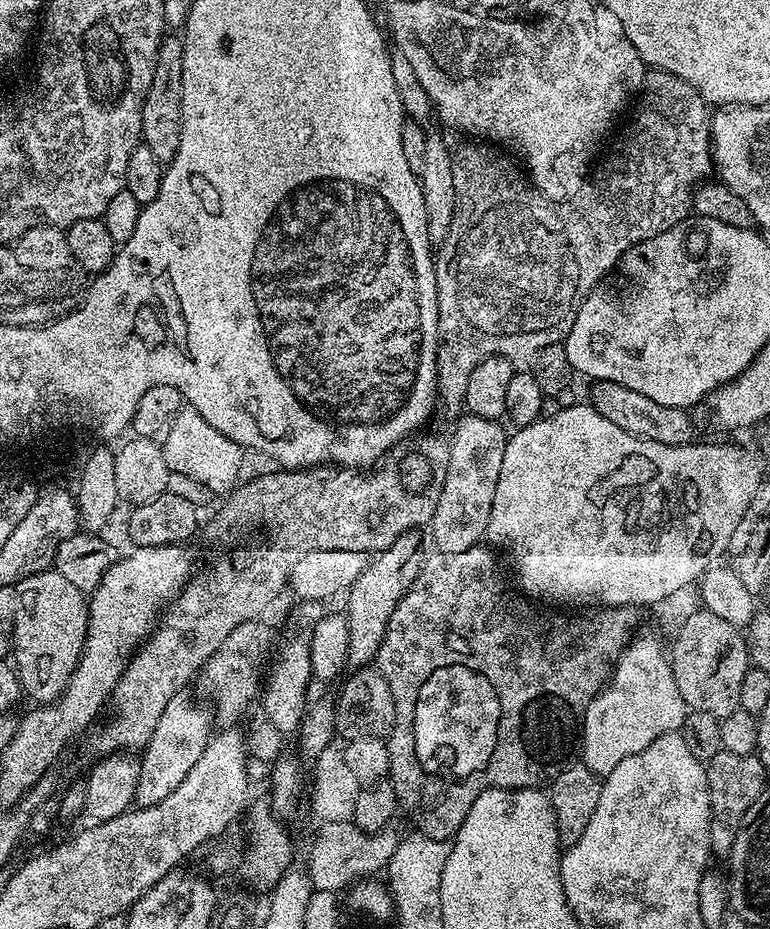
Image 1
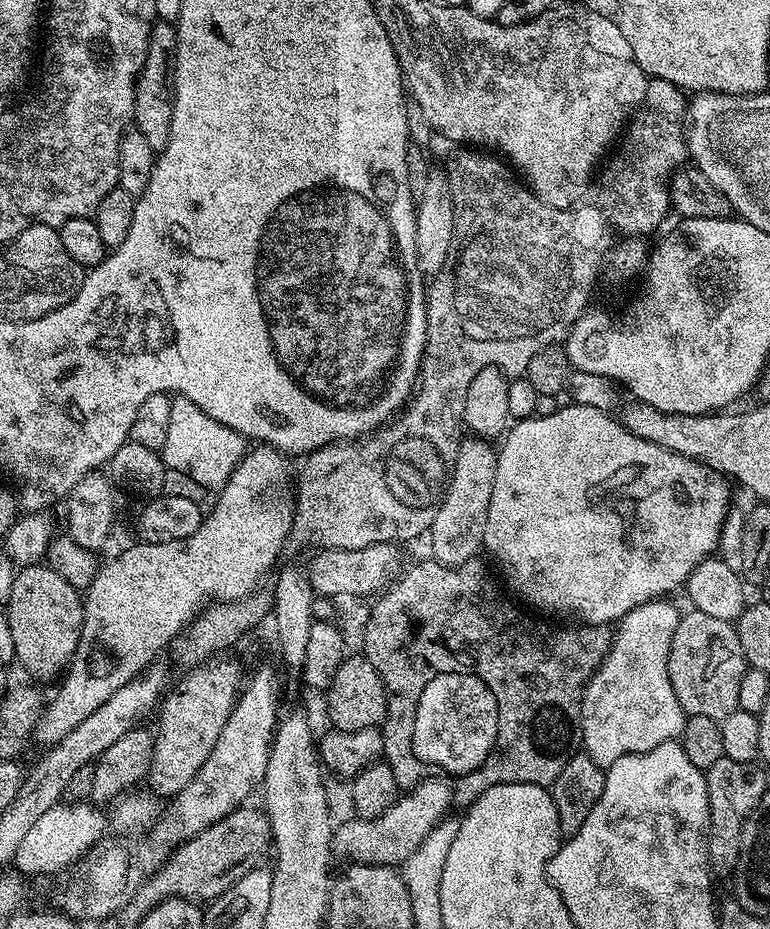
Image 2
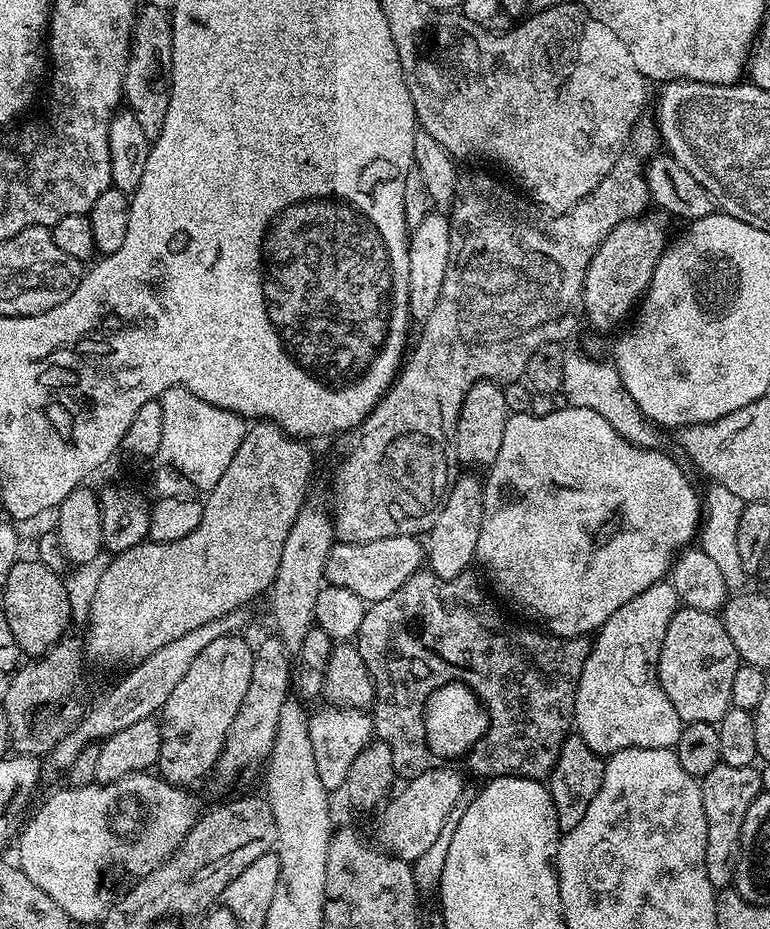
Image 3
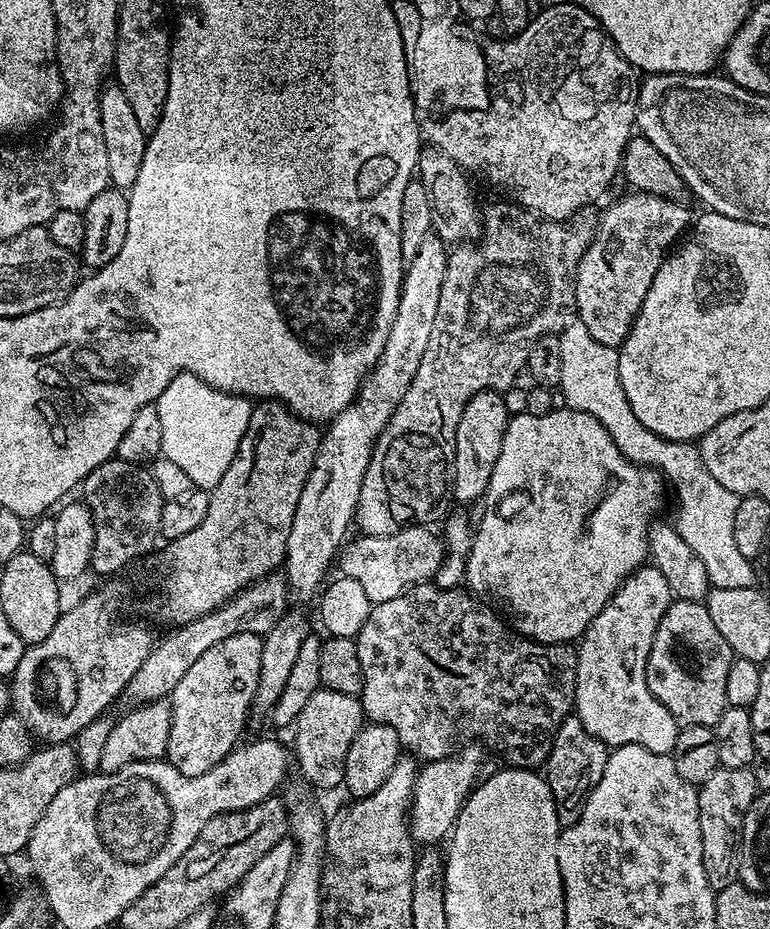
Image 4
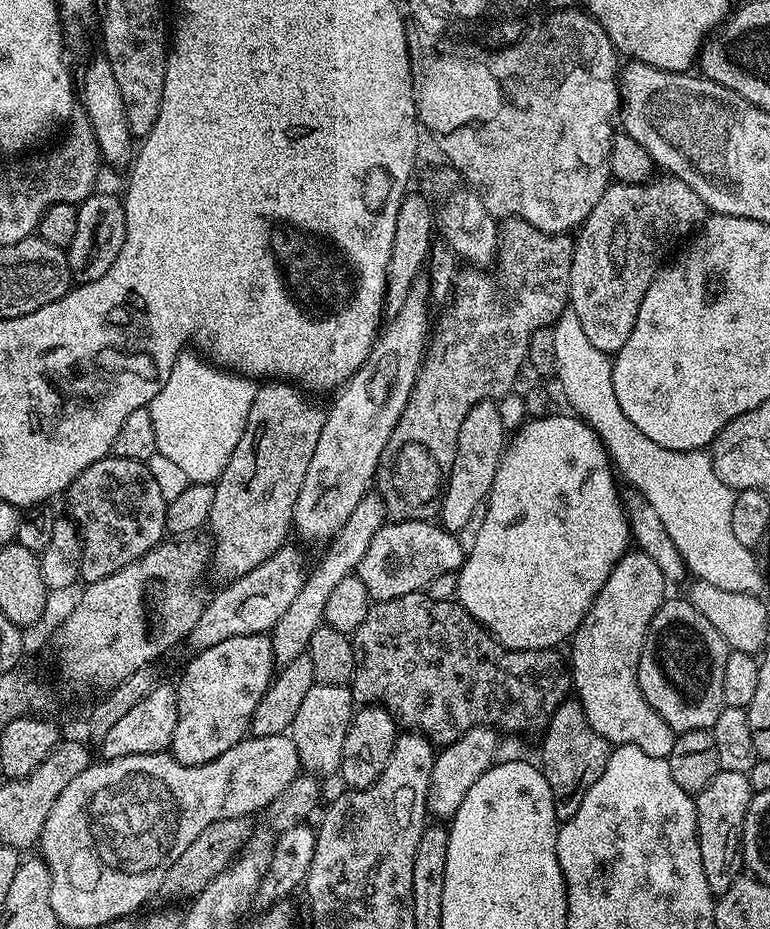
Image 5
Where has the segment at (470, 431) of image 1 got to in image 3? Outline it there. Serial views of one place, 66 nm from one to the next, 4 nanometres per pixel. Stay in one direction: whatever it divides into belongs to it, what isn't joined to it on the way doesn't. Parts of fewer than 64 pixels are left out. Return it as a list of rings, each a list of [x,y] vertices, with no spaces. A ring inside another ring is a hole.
[[[462,476],[451,485],[443,510],[435,519],[426,540],[426,560],[429,569],[443,580],[455,580],[469,569],[469,565],[473,565],[484,517],[484,490],[481,479]]]

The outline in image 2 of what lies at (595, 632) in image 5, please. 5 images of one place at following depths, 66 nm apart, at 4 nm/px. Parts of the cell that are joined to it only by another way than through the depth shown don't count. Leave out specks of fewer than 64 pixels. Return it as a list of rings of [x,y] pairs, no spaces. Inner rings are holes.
[[[668,598],[648,600],[644,604],[634,606],[634,610],[625,614],[615,625],[608,655],[584,686],[578,736],[579,739],[580,736],[584,739],[583,751],[596,764],[607,766],[618,762],[618,758],[626,758],[626,754],[649,752],[654,750],[654,746],[677,739],[684,732],[686,714],[674,694],[674,686],[670,686],[668,673],[670,642],[674,638],[674,630],[678,626],[682,612],[670,601]]]

